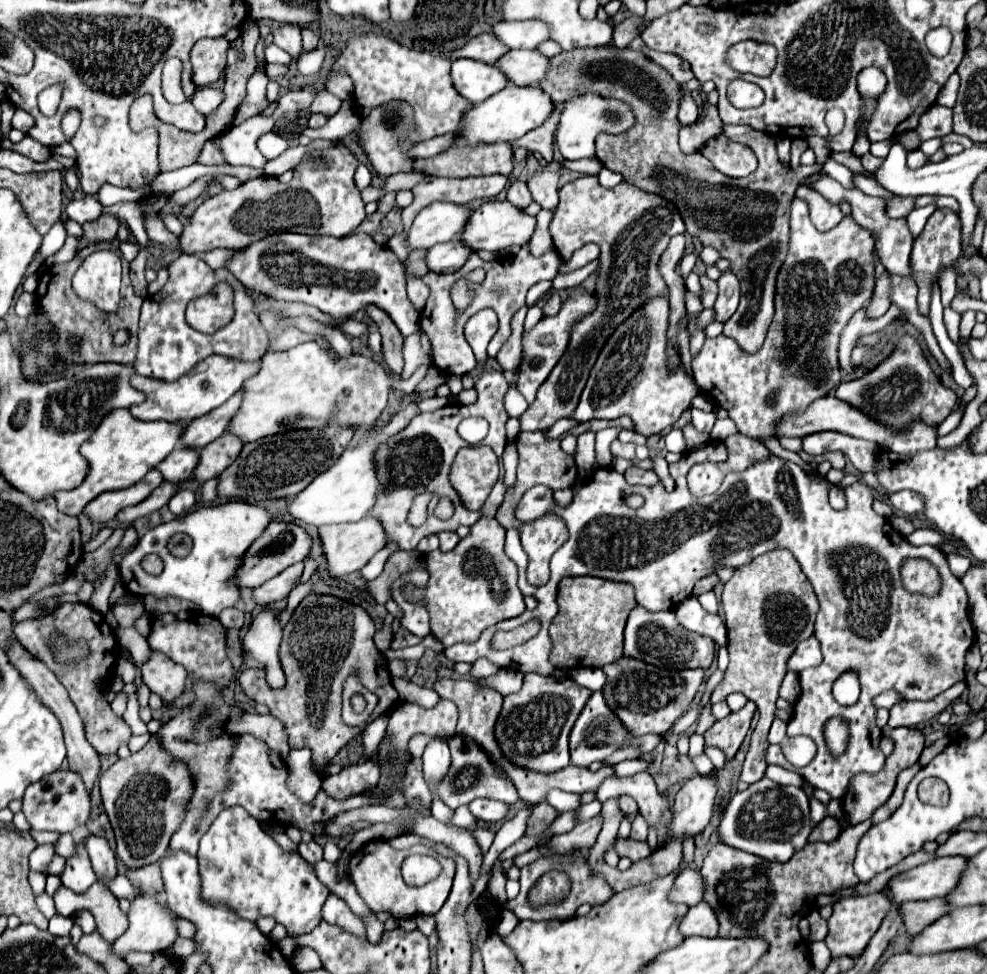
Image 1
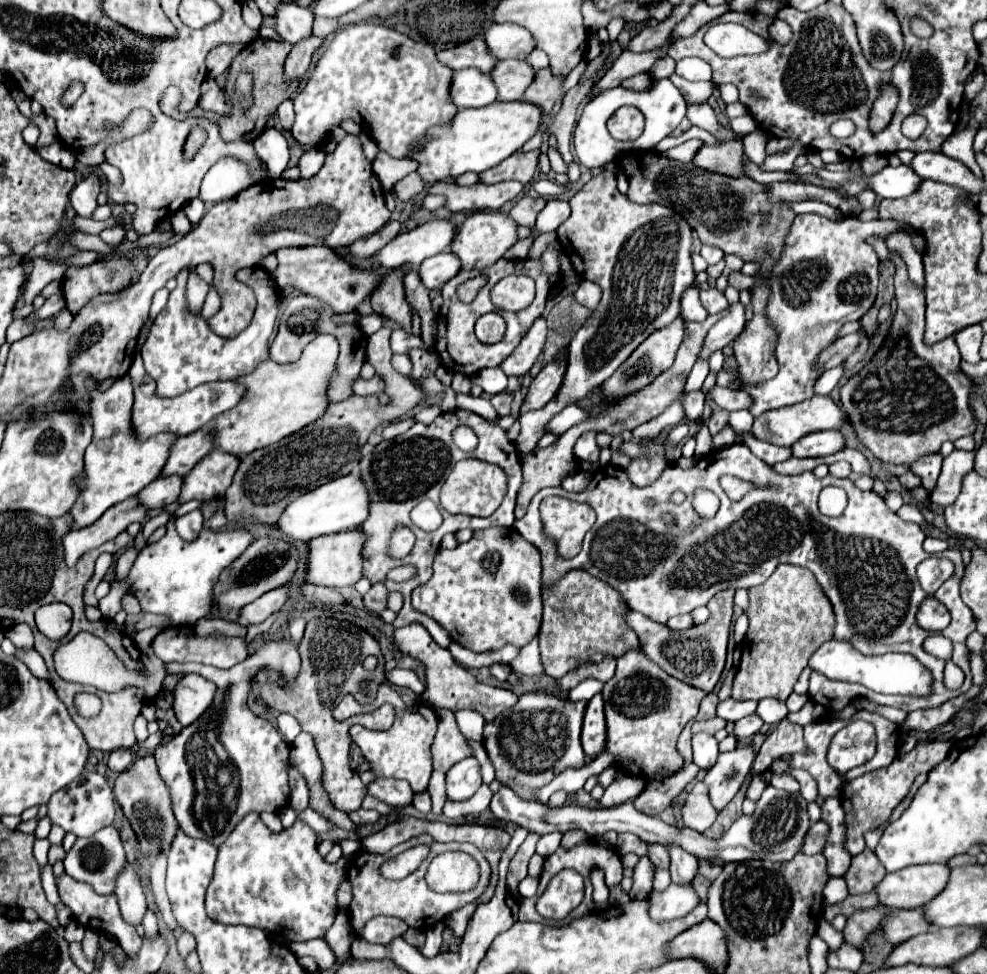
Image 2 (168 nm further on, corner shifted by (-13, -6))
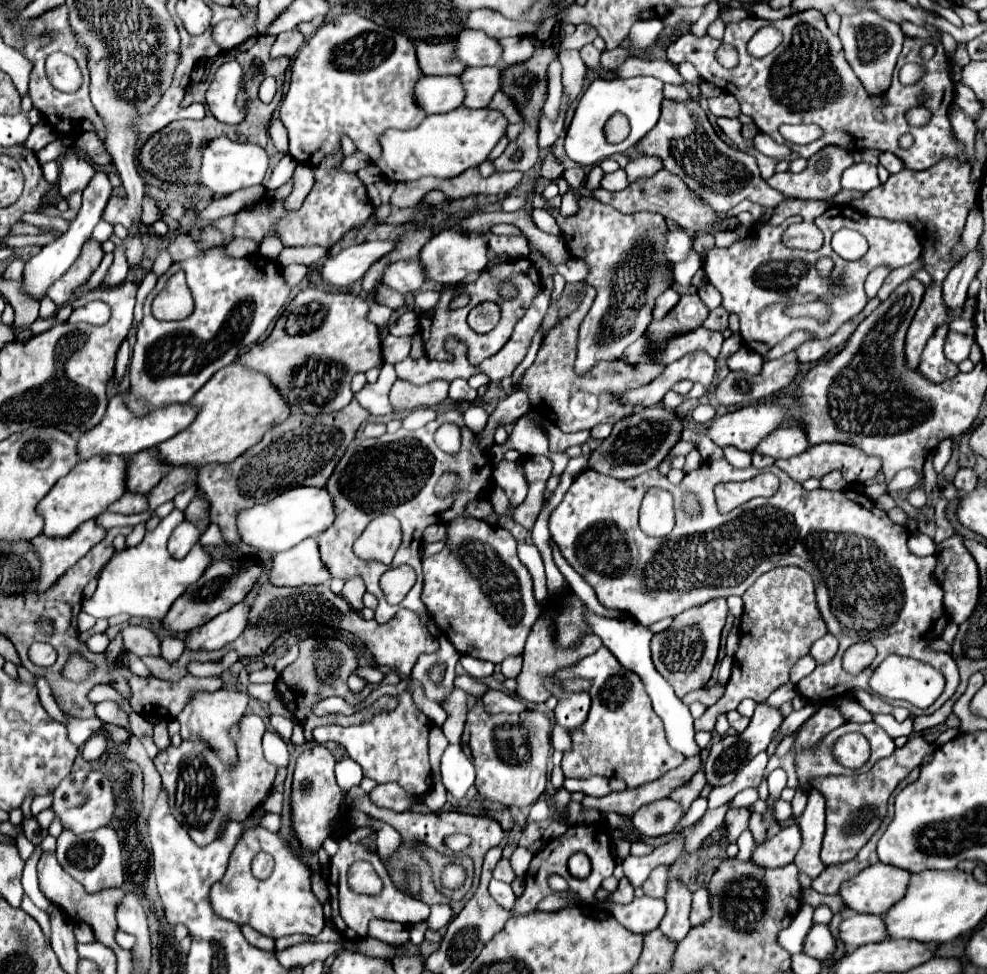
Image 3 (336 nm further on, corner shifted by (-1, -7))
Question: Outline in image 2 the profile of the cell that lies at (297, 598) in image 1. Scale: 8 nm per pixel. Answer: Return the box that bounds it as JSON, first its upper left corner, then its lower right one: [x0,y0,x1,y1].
[289,618,306,645]

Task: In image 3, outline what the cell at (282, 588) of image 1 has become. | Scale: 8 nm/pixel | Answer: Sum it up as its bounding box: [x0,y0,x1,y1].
[185,603,249,651]

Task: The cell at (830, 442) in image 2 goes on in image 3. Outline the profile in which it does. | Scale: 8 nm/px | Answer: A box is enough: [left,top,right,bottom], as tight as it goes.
[755,423,809,459]

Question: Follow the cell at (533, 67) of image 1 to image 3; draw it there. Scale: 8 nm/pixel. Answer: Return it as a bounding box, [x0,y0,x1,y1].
[461,65,503,109]

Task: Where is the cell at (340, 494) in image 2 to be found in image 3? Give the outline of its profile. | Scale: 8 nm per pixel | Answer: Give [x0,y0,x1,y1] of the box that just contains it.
[239,487,335,553]

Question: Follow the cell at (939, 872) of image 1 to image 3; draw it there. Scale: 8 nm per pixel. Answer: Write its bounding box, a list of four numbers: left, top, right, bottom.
[839,863,911,915]

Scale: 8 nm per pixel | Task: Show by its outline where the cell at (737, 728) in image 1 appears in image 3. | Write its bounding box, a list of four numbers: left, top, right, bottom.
[727,711,749,733]

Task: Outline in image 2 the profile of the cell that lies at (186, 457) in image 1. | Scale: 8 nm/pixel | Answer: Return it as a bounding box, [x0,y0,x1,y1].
[137,476,183,510]

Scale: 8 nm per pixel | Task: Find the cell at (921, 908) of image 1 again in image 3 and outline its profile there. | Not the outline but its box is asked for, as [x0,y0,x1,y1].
[841,913,887,945]

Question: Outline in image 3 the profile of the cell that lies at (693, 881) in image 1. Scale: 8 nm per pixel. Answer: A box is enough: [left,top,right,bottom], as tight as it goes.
[597,895,667,933]

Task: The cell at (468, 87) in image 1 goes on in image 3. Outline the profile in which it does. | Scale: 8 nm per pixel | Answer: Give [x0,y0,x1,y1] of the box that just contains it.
[415,75,465,113]

